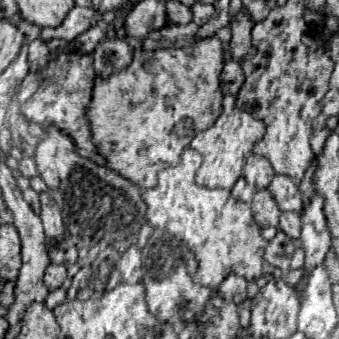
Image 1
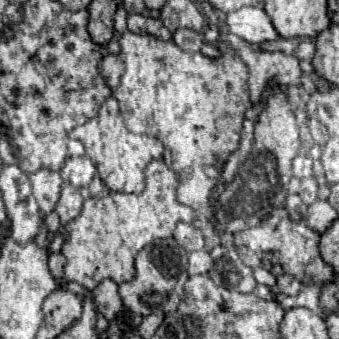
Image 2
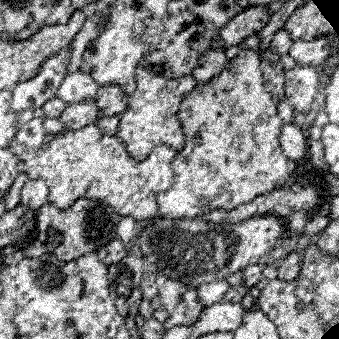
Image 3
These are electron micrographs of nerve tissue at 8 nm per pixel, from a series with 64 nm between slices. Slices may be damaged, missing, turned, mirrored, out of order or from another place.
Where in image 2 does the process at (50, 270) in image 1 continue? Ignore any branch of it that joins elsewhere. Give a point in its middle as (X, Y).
(288, 285)

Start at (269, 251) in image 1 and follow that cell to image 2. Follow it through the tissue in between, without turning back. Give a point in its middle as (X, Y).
(56, 261)

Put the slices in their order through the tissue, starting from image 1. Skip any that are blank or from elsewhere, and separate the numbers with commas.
1, 3, 2

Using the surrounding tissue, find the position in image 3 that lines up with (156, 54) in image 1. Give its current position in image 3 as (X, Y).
(269, 106)

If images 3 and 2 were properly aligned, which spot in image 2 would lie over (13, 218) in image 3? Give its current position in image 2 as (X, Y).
(113, 323)

